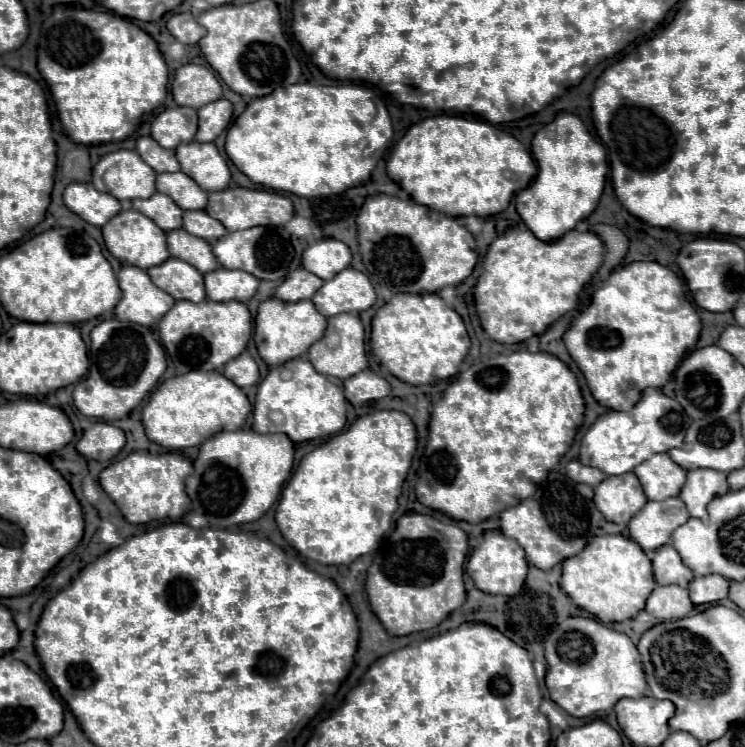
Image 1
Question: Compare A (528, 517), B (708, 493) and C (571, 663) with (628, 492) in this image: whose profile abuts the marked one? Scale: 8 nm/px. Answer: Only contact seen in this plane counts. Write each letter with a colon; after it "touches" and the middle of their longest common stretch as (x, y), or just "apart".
A: touches (596, 506)
B: apart
C: apart

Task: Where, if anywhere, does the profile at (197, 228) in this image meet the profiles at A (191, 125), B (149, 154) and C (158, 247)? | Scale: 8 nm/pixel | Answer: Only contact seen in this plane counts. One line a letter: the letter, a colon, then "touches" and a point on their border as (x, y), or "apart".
A: apart
B: apart
C: apart

